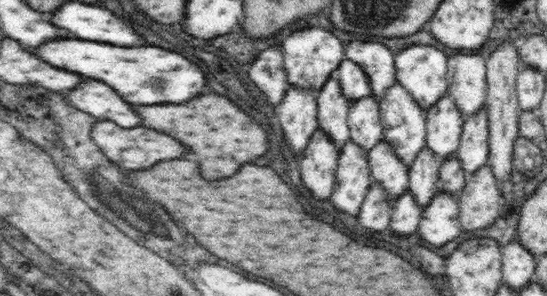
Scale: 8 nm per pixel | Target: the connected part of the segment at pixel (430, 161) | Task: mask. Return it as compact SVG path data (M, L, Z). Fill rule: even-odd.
M426 146L418 152L409 167L408 190L414 194L414 201L422 210L434 195L442 191L442 183L438 178L441 162L436 158L436 153Z

